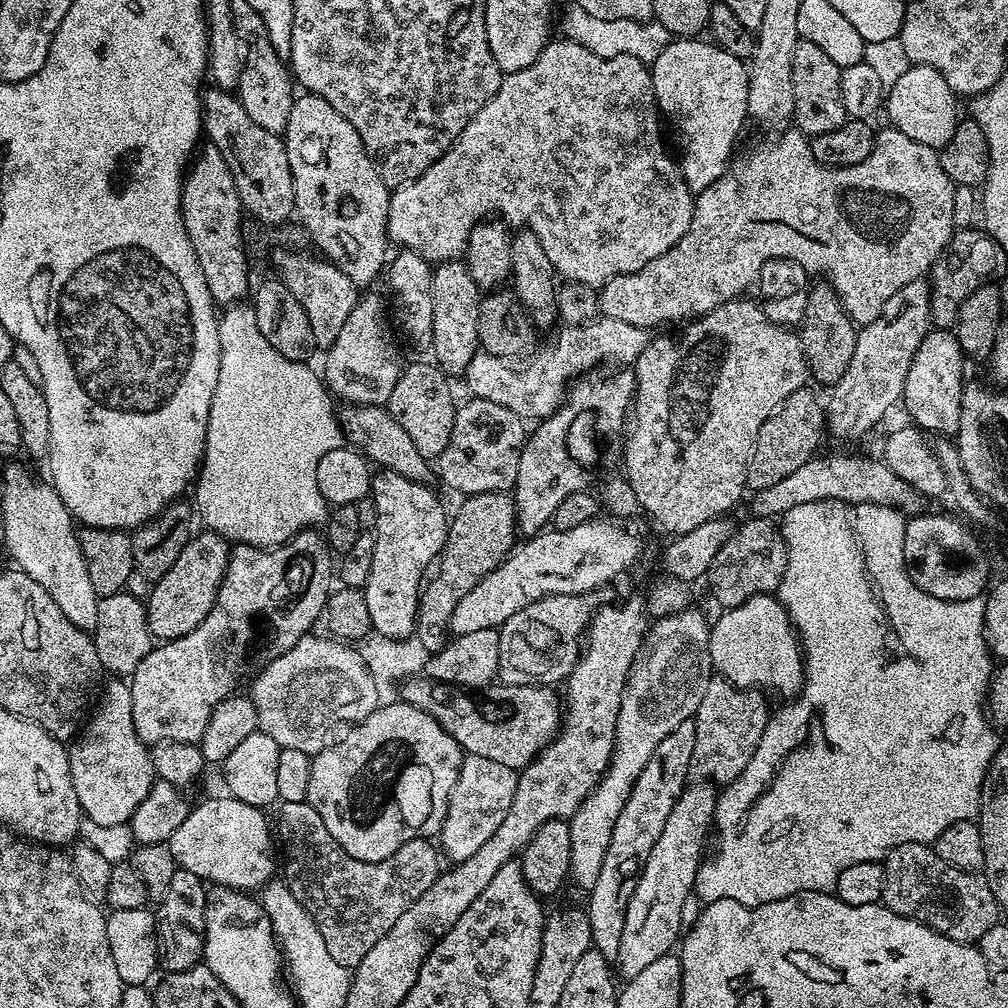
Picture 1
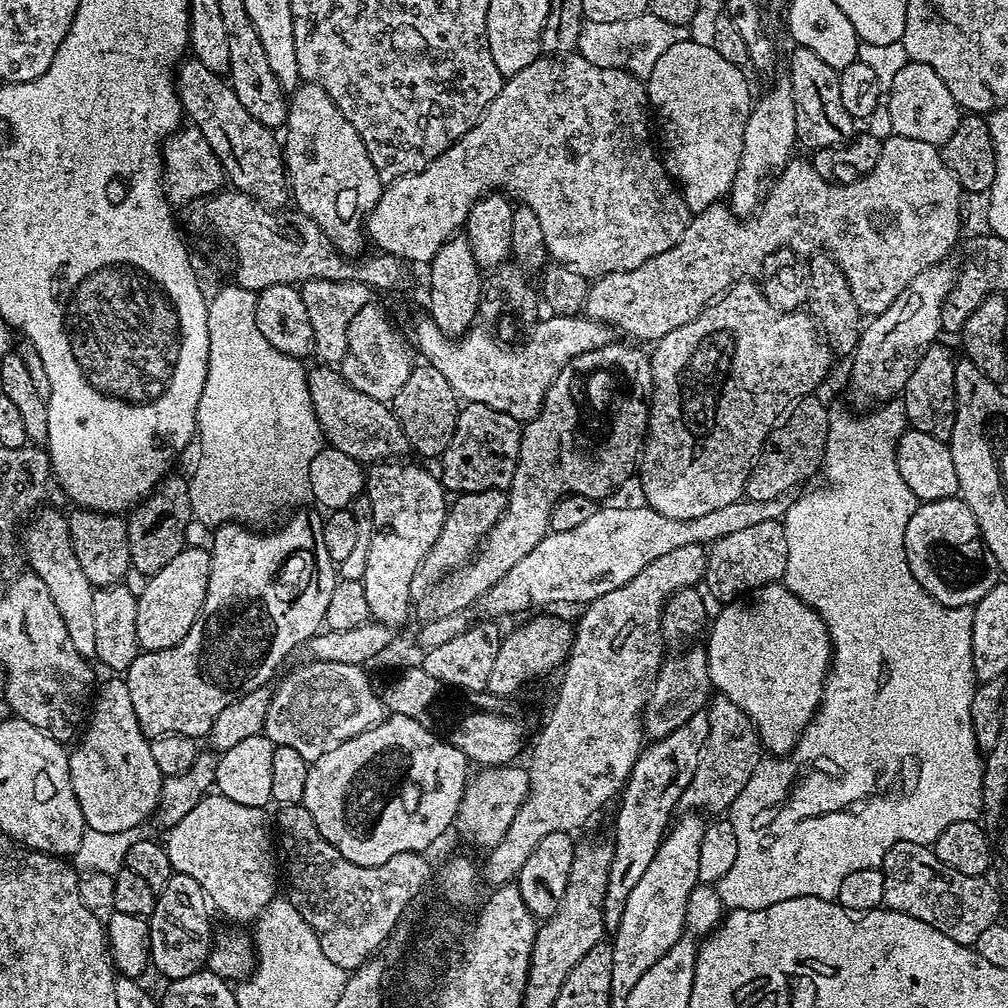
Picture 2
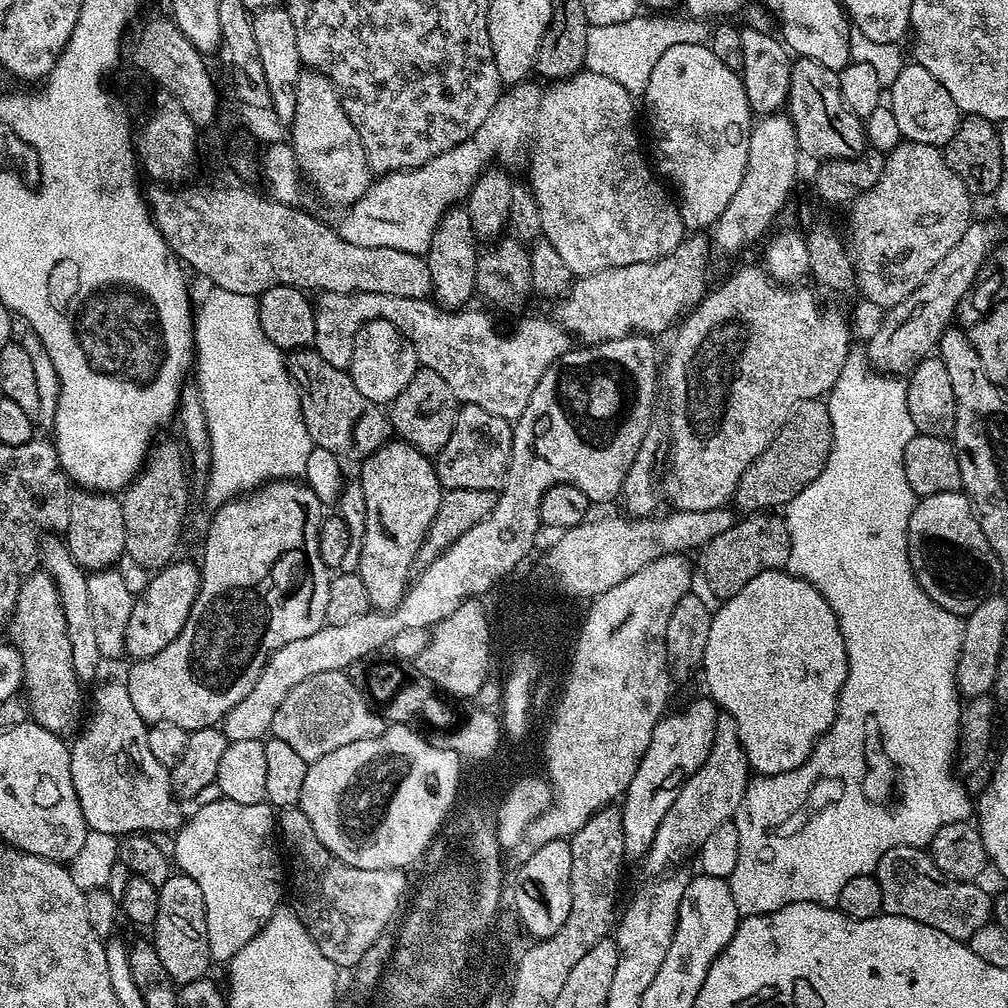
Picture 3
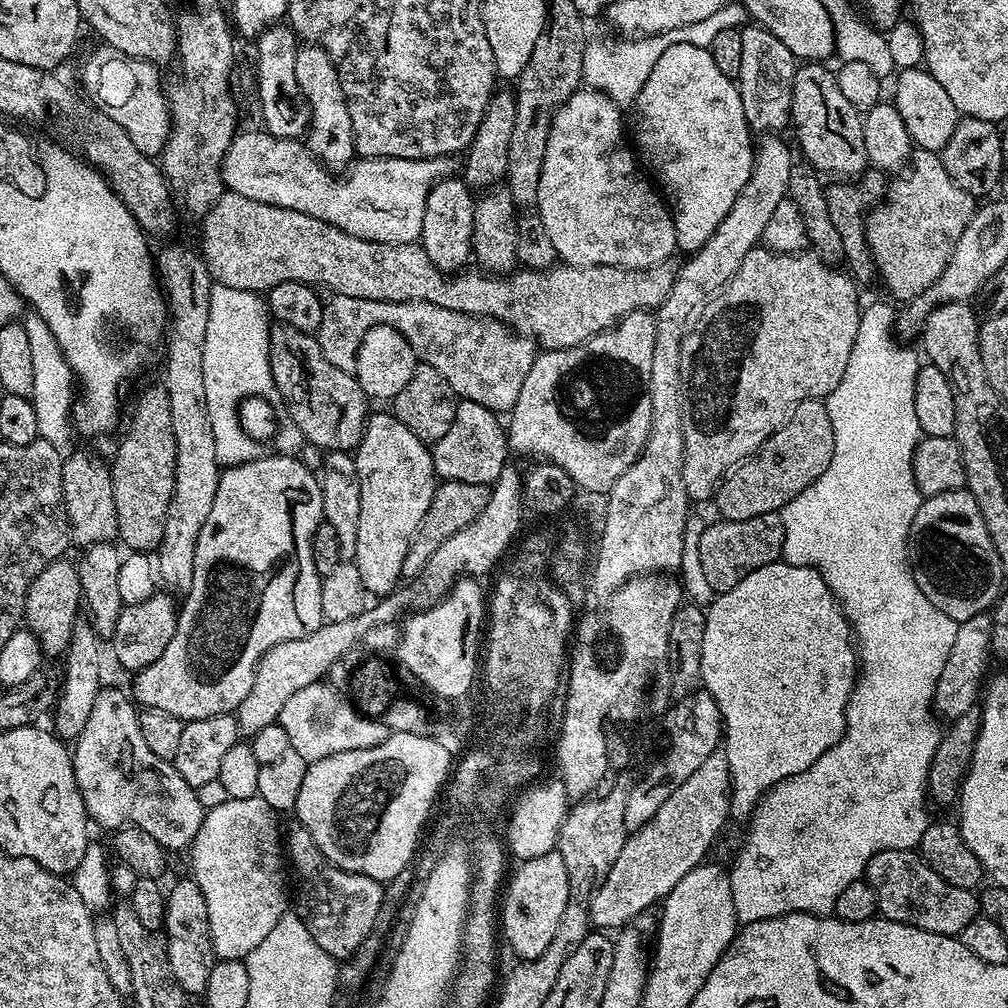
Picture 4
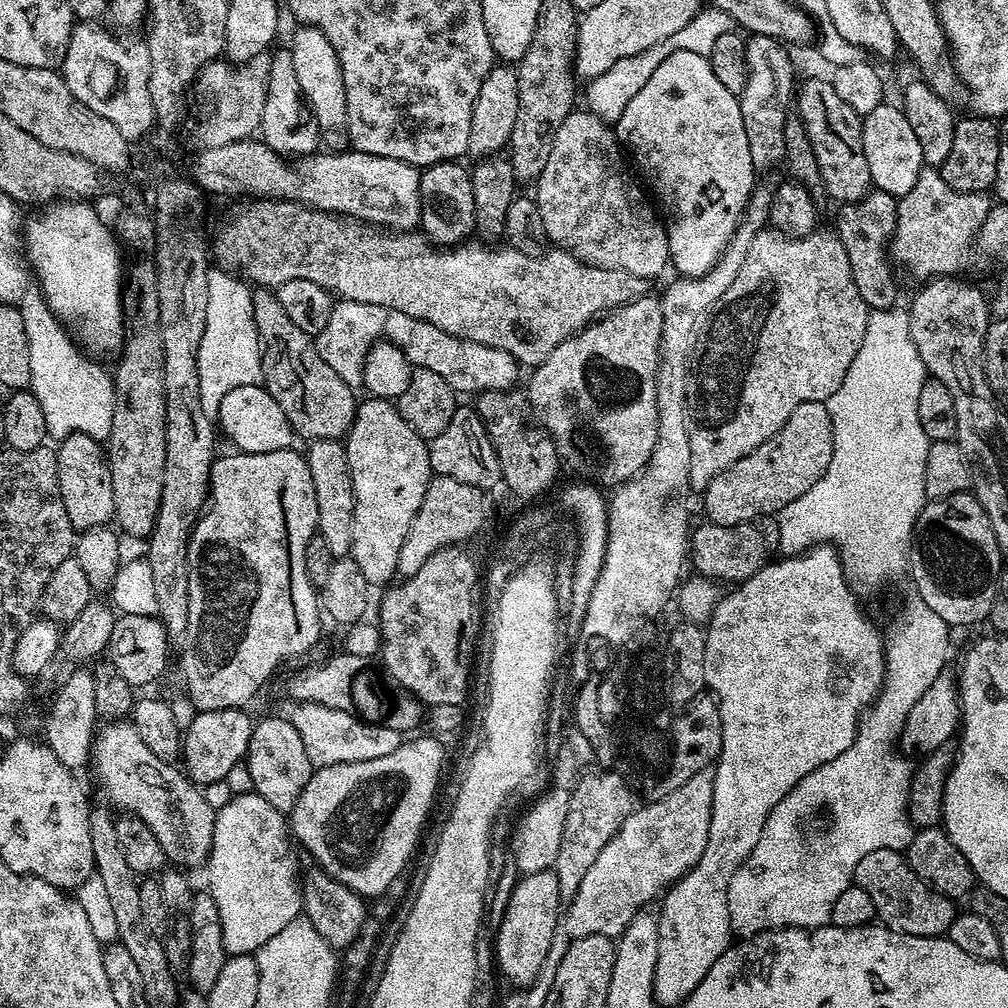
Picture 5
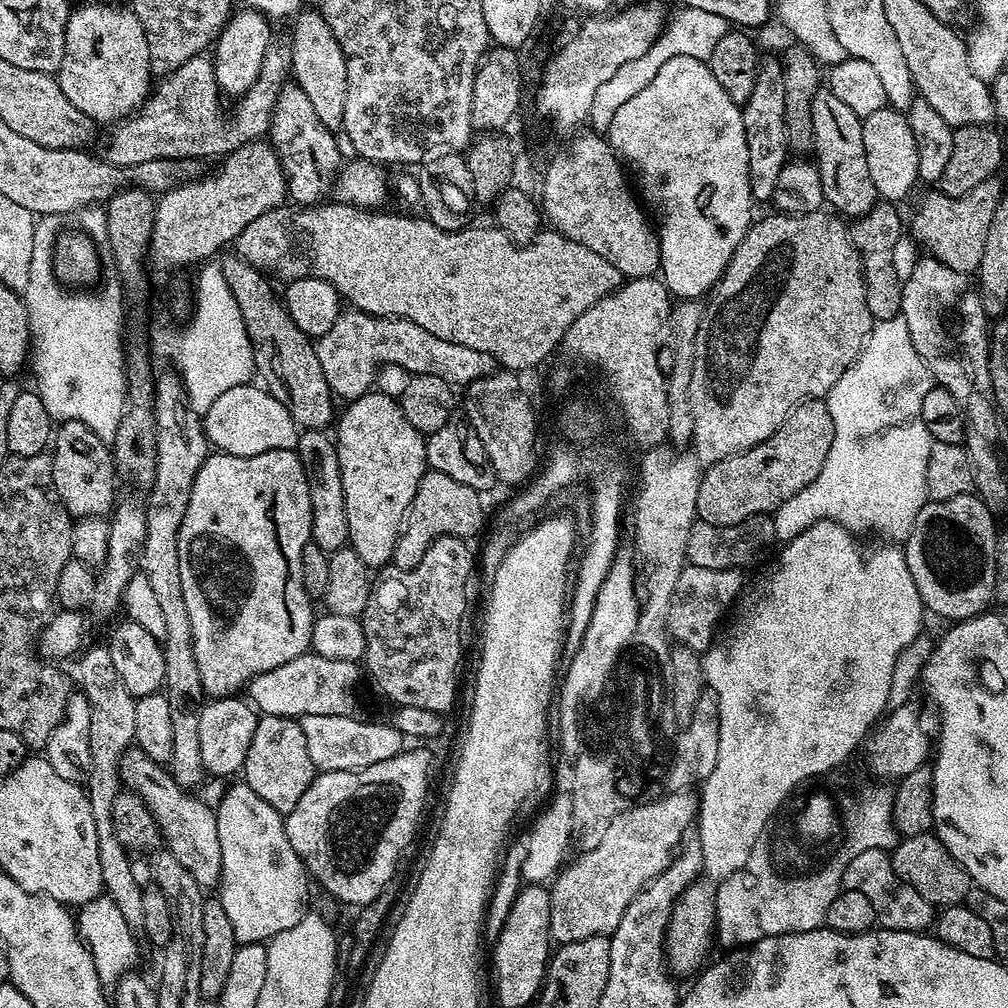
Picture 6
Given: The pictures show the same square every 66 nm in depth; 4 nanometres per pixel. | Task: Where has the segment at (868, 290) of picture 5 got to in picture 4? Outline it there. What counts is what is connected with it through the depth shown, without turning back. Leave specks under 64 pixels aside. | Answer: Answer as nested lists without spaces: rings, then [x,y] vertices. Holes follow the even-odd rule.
[[[869,167],[864,175],[851,182],[832,182],[826,188],[826,202],[830,206],[830,222],[838,230],[838,238],[842,238],[842,251],[847,271],[857,285],[863,286],[877,279],[876,263],[868,245],[866,217],[886,196],[885,173],[876,167]]]

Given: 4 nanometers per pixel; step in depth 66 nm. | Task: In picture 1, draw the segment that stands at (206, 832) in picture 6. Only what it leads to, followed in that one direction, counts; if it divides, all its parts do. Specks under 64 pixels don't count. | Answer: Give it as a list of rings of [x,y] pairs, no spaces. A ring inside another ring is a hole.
[[[120,678],[109,679],[101,689],[97,702],[87,724],[73,741],[69,749],[71,780],[83,815],[100,826],[127,823],[137,809],[139,802],[146,798],[149,788],[156,779],[152,766],[151,751],[137,736],[133,720],[133,692],[131,685]]]

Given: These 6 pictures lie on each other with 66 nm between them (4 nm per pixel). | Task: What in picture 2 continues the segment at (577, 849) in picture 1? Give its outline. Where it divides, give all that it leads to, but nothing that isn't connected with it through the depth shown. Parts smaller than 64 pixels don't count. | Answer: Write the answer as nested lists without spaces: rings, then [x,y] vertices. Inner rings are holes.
[[[696,646],[685,647],[665,659],[648,692],[648,698],[644,702],[642,728],[652,740],[661,740],[666,734],[678,730],[682,722],[694,718],[694,714],[705,711],[713,695],[714,689],[708,673],[708,653],[703,647],[692,647]]]

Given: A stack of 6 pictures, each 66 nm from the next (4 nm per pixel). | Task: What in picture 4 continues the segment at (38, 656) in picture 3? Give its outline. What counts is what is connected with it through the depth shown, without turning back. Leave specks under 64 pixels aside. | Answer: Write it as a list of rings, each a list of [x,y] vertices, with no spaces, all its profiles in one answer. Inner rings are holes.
[[[61,558],[47,564],[30,586],[26,594],[24,618],[27,631],[33,632],[40,644],[43,655],[63,657],[72,642],[72,631],[82,612],[82,597],[77,565],[68,558]],[[80,612],[80,613],[79,613]]]

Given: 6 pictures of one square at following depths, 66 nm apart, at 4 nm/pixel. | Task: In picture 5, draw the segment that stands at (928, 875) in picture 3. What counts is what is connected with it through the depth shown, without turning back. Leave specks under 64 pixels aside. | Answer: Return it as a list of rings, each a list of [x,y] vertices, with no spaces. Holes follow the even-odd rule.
[[[874,850],[854,866],[853,885],[862,890],[874,901],[876,920],[890,930],[915,936],[944,936],[950,922],[958,914],[953,897],[935,892],[908,865],[905,853],[894,850]]]

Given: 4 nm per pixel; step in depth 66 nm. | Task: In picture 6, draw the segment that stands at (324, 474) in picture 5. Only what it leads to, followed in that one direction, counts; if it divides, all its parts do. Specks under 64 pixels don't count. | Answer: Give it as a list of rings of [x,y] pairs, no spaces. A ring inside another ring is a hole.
[[[307,429],[299,435],[296,451],[307,472],[312,506],[312,540],[326,553],[336,552],[348,544],[345,494],[335,441],[323,429]]]

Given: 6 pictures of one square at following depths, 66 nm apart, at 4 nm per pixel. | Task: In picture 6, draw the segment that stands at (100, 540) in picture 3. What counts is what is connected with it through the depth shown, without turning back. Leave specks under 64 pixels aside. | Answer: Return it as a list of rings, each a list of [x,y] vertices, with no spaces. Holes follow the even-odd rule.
[[[66,420],[55,429],[50,452],[54,486],[58,490],[62,506],[66,506],[68,515],[73,518],[107,517],[118,500],[116,494],[118,473],[111,447],[104,444],[102,438],[98,438],[98,434],[90,430],[90,426],[77,420]]]

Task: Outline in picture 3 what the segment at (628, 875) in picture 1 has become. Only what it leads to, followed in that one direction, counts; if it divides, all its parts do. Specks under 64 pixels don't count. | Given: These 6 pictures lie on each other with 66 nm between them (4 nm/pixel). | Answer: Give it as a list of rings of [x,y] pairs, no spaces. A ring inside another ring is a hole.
[[[711,698],[703,699],[692,700],[681,712],[669,711],[659,720],[652,732],[650,746],[622,795],[622,842],[625,857],[629,861],[639,861],[650,850],[654,834],[666,810],[678,797],[680,787],[702,766],[706,754],[710,754],[710,746],[714,746],[714,730],[721,713]]]

